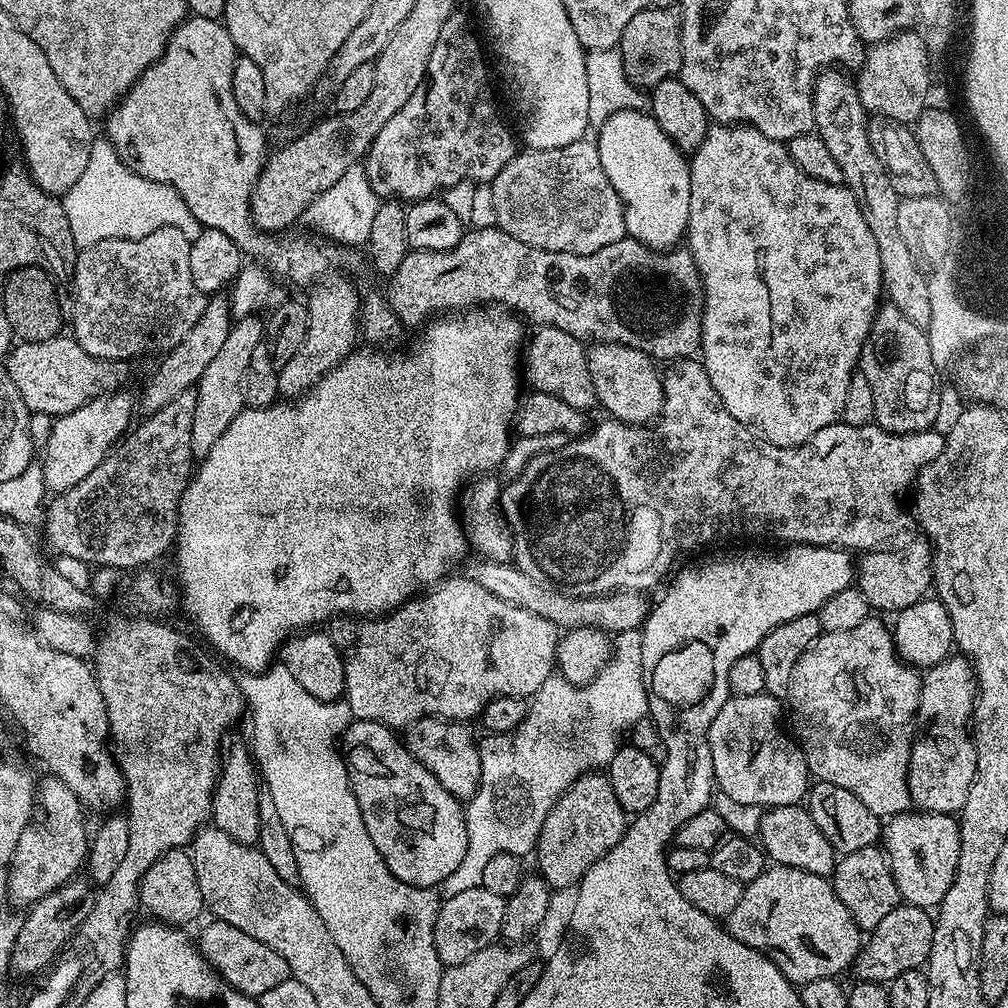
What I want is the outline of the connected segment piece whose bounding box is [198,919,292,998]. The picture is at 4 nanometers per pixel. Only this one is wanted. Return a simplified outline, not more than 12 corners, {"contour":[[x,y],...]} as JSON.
{"contour":[[213,919],[198,947],[220,979],[258,998],[292,971],[270,946]]}

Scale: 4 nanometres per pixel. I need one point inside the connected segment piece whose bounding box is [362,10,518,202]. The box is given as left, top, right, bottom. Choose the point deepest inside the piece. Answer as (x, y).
(450, 131)

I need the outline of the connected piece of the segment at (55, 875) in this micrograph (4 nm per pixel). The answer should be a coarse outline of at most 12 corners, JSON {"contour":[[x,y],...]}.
{"contour":[[51,774],[6,867],[31,906],[85,867],[80,800]]}

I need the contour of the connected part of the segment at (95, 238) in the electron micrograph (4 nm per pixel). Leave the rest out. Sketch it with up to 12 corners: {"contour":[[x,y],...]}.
{"contour":[[106,138],[63,193],[80,250],[201,230],[178,190],[130,171]]}

